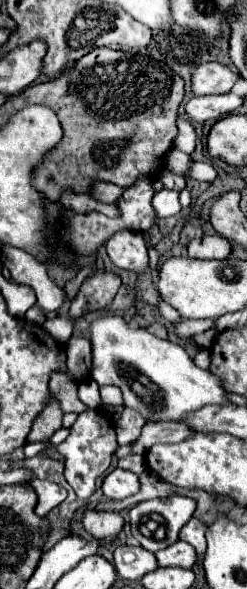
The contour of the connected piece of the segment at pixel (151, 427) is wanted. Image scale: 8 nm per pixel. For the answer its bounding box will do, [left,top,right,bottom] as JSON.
[132,422,192,454]

